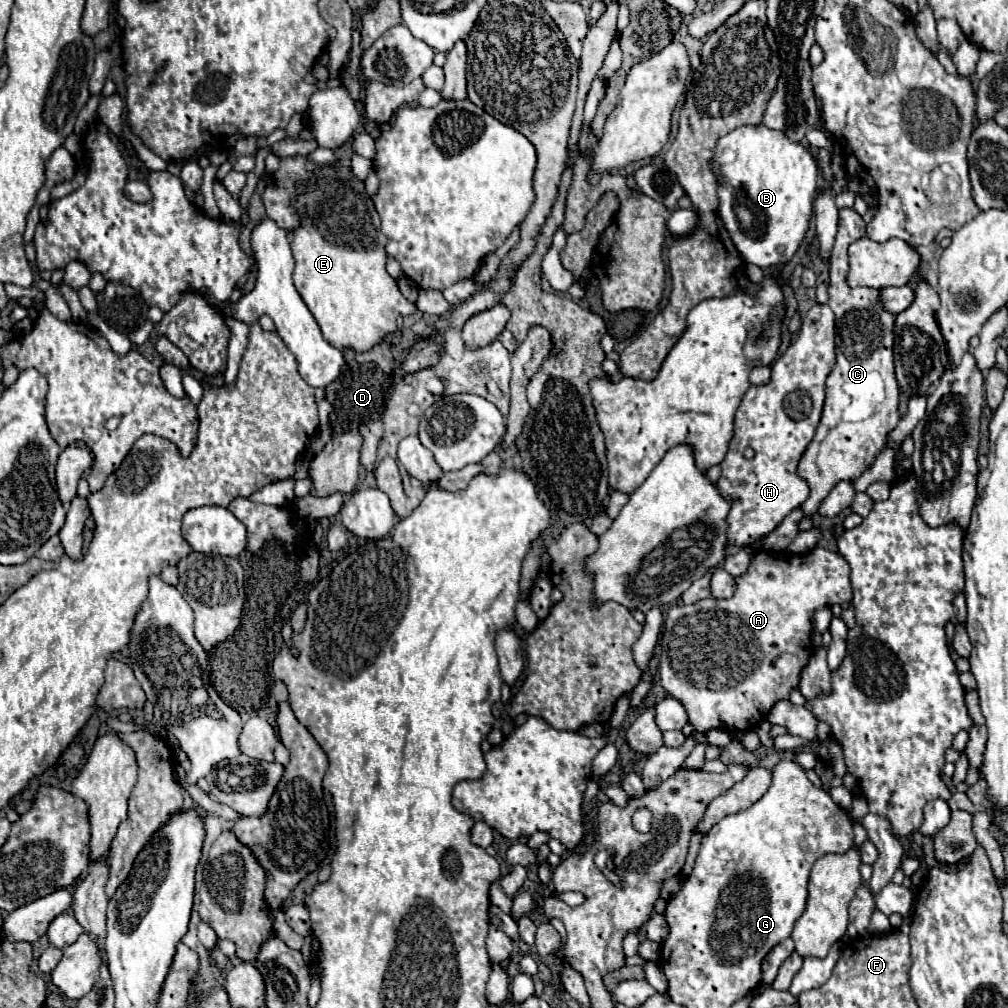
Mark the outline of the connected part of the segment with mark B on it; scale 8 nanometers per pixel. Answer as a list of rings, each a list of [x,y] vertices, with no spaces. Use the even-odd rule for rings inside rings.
[[[745,125],[727,133],[715,147],[715,171],[719,173],[719,217],[729,231],[741,257],[761,269],[787,263],[799,249],[809,229],[813,199],[817,195],[817,161],[805,145],[791,143],[783,133],[771,131],[765,125]]]

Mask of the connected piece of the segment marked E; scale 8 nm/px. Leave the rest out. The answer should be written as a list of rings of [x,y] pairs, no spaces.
[[[343,163],[317,165],[307,181],[295,185],[295,199],[291,207],[299,215],[299,225],[291,231],[291,249],[295,257],[293,281],[305,305],[319,323],[323,337],[331,345],[337,349],[349,347],[353,351],[367,351],[395,331],[397,317],[409,316],[417,311],[417,305],[401,295],[397,281],[385,271],[387,239],[381,233],[379,215],[373,201],[367,195],[363,181],[353,175],[351,167]]]

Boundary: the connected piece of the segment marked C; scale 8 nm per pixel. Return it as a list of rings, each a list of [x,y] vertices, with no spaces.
[[[853,209],[839,211],[839,231],[829,257],[829,305],[835,313],[837,325],[837,363],[827,377],[827,397],[819,427],[813,441],[805,449],[797,473],[807,481],[811,493],[801,505],[809,517],[815,515],[819,503],[827,497],[831,487],[843,479],[855,481],[867,471],[877,455],[885,449],[887,431],[899,423],[899,385],[893,369],[893,321],[895,315],[881,309],[879,291],[869,287],[851,289],[845,283],[849,271],[847,247],[865,235],[865,223]]]

